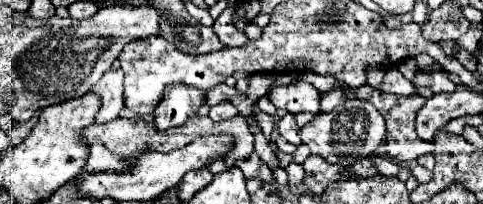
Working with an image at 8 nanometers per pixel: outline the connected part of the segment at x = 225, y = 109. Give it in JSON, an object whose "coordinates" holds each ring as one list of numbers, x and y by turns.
{"coordinates":[[220,102,220,104,216,104,216,106,210,108,210,114,208,116,212,120,228,120,228,118,232,118,236,114,238,114,238,110,230,102]]}

